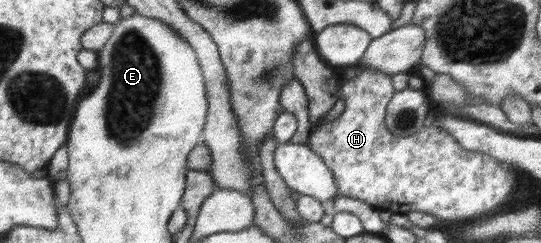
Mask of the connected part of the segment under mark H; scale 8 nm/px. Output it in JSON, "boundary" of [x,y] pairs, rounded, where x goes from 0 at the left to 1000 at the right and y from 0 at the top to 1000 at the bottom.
{"boundary":[[[667,284],[647,325],[632,329],[625,366],[627,403],[636,407],[636,457],[621,494],[591,498],[575,527],[567,593],[575,621],[616,708],[625,786],[636,811],[662,819],[701,868],[754,885],[760,872],[793,881],[810,909],[858,909],[893,897],[917,868],[946,807],[954,765],[954,720],[937,671],[924,667],[898,630],[884,630],[852,605],[845,576],[806,498],[797,519],[782,519],[760,560],[728,560],[713,527],[713,449],[730,387],[723,313],[706,292]]]}

